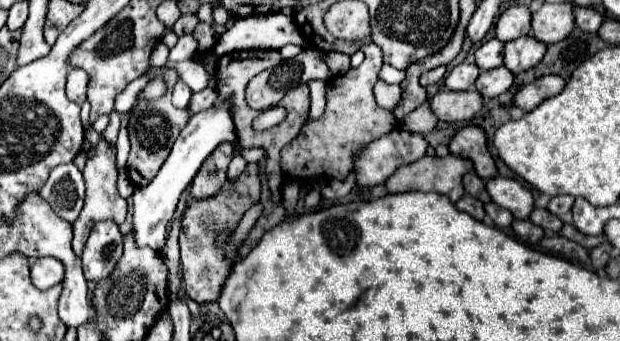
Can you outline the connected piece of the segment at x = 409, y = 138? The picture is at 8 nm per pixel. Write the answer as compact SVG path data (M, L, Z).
M394 129L392 133L372 141L364 153L356 159L354 171L358 185L374 187L386 183L386 179L400 167L418 161L426 153L426 139L418 133Z

